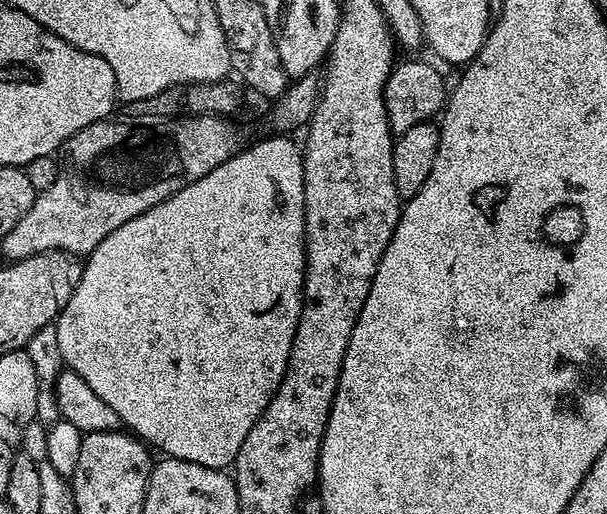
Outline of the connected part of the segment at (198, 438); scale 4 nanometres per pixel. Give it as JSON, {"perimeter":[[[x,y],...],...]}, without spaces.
{"perimeter":[[[272,134],[268,138],[269,140],[260,140],[257,144],[250,145],[249,148],[247,145],[243,150],[237,152],[235,156],[230,157],[226,162],[222,162],[222,166],[218,166],[214,170],[210,170],[210,174],[198,178],[198,182],[190,182],[190,186],[178,190],[178,194],[166,198],[166,202],[146,210],[146,214],[126,222],[126,226],[118,226],[118,230],[114,230],[114,234],[102,238],[100,245],[87,257],[82,278],[78,282],[70,302],[60,312],[54,324],[58,334],[60,358],[66,365],[67,371],[76,372],[80,375],[83,381],[86,382],[86,386],[90,386],[90,390],[94,390],[94,394],[98,394],[98,398],[102,398],[102,402],[106,402],[106,406],[110,406],[114,410],[114,414],[118,414],[121,425],[125,429],[131,430],[145,444],[155,449],[157,453],[160,451],[160,454],[173,460],[198,462],[198,466],[210,466],[211,468],[221,470],[235,465],[238,458],[238,450],[242,450],[242,442],[246,442],[246,434],[250,434],[254,422],[258,422],[258,418],[264,413],[266,406],[274,398],[274,394],[286,374],[286,366],[290,358],[294,334],[298,330],[298,322],[304,309],[304,157],[301,145],[297,141],[295,144],[294,141],[290,140],[292,138],[289,138],[287,135]]]}

